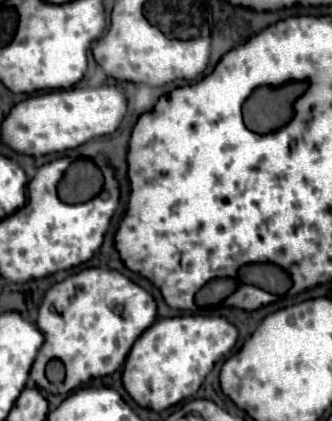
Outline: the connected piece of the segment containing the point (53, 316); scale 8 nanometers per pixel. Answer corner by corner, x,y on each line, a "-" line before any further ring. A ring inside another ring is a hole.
90,267
90,269
82,269
76,275
70,275
68,279
50,287
46,291
46,295
42,297
40,307
38,307
36,325
38,325
40,333
44,335
44,345
40,347
38,357
36,357
32,371
30,371
32,383
40,391
48,391
52,394
68,394
82,383
88,383
92,379
114,373
124,363
134,341
154,323
154,317
156,317
156,303
154,303
152,295
148,291
144,291
142,287
138,287
136,283
132,283
128,277
120,275
118,271
-
52,359
60,359
66,367
66,379
62,382
61,387
60,385
58,387
50,385
46,375
44,375
44,369

